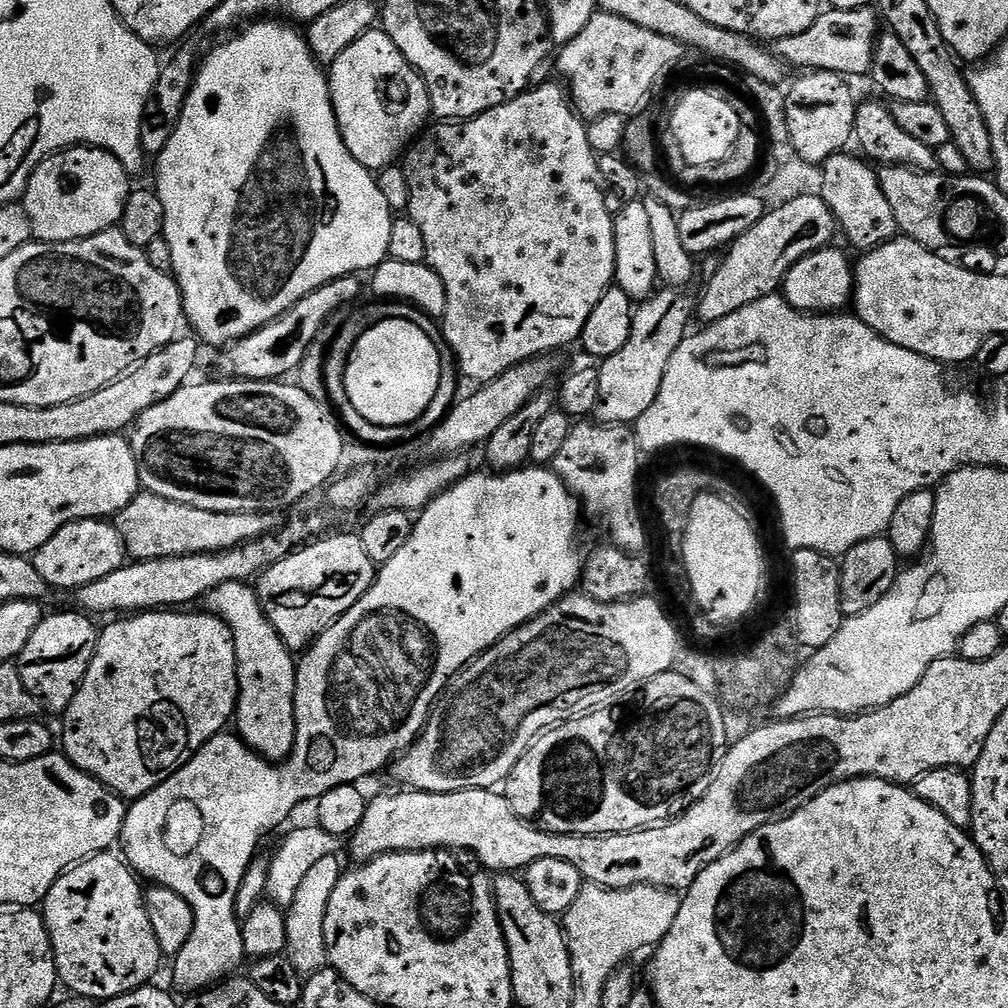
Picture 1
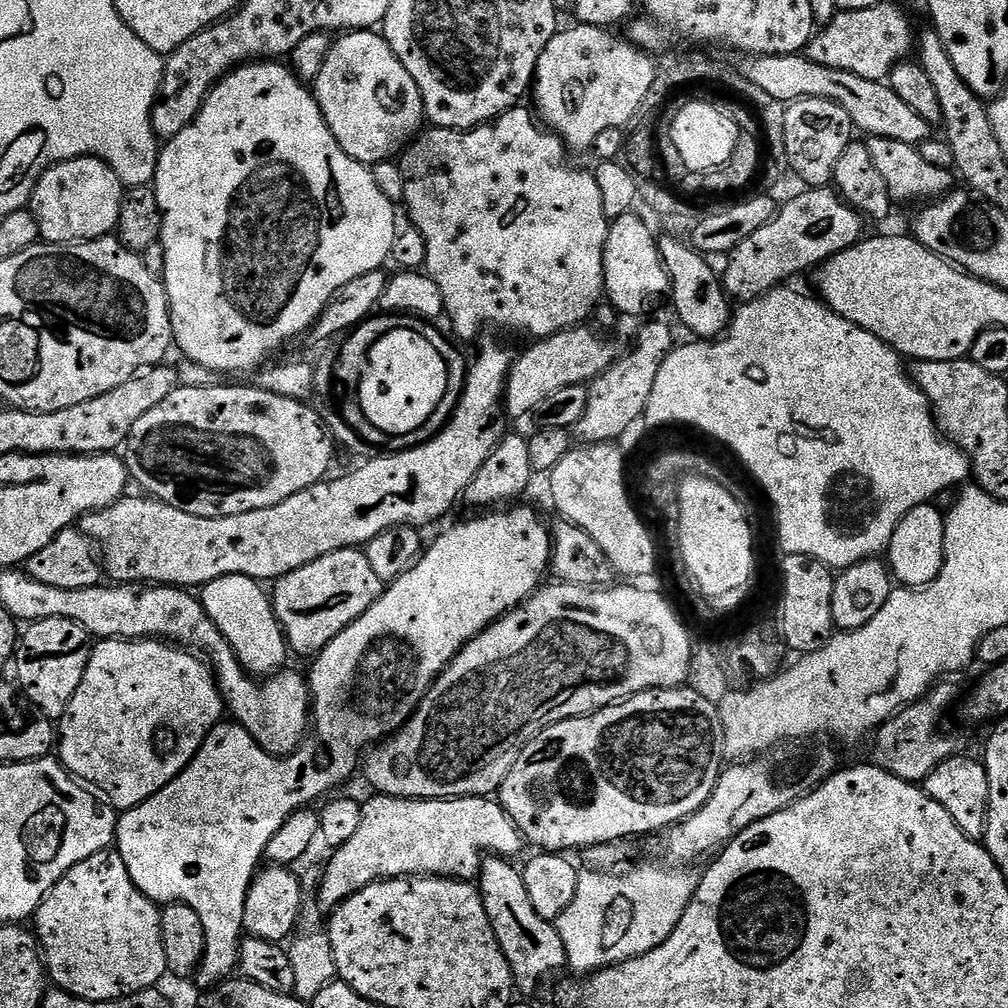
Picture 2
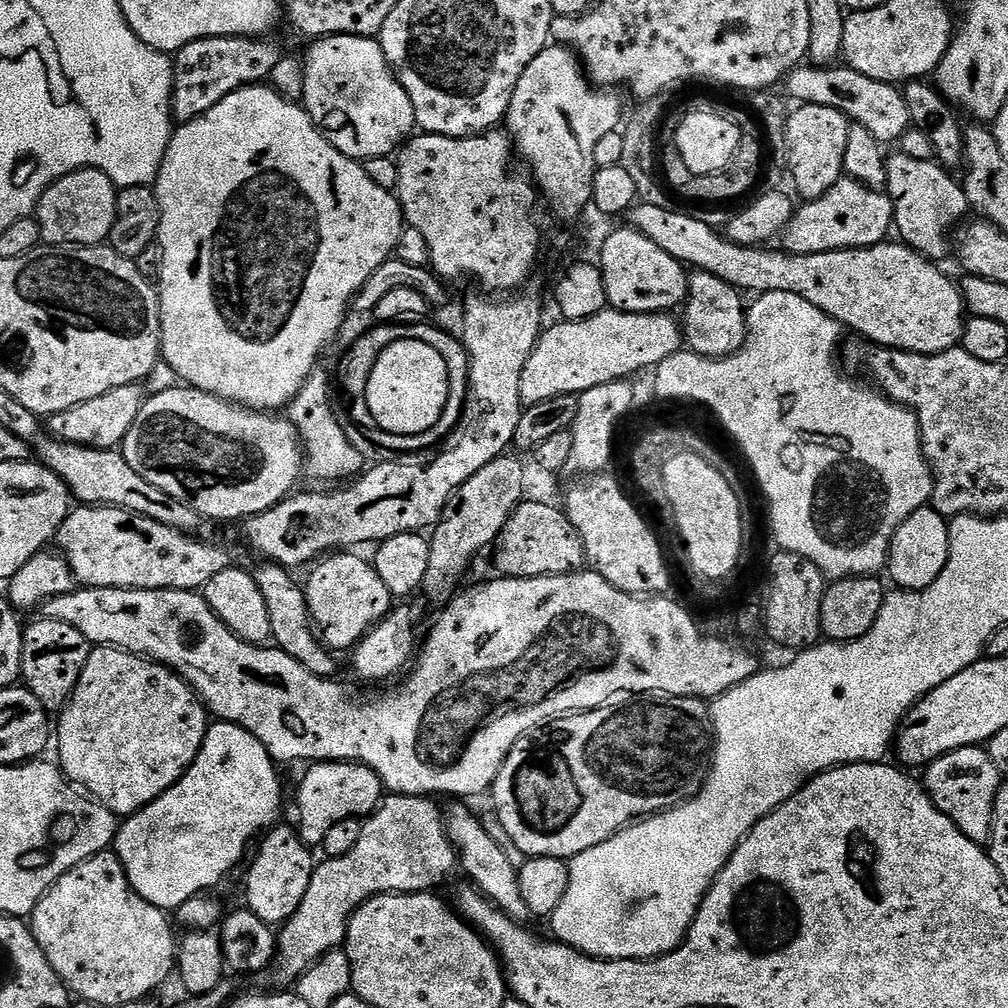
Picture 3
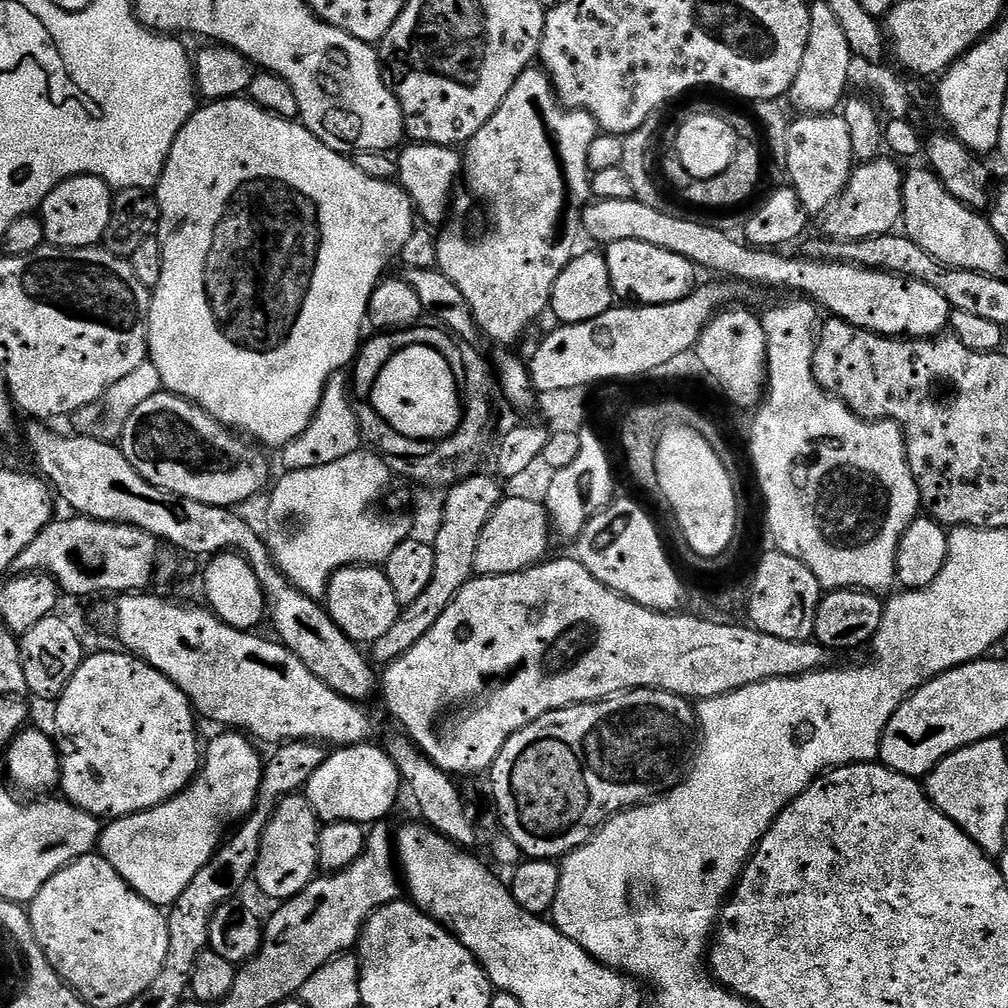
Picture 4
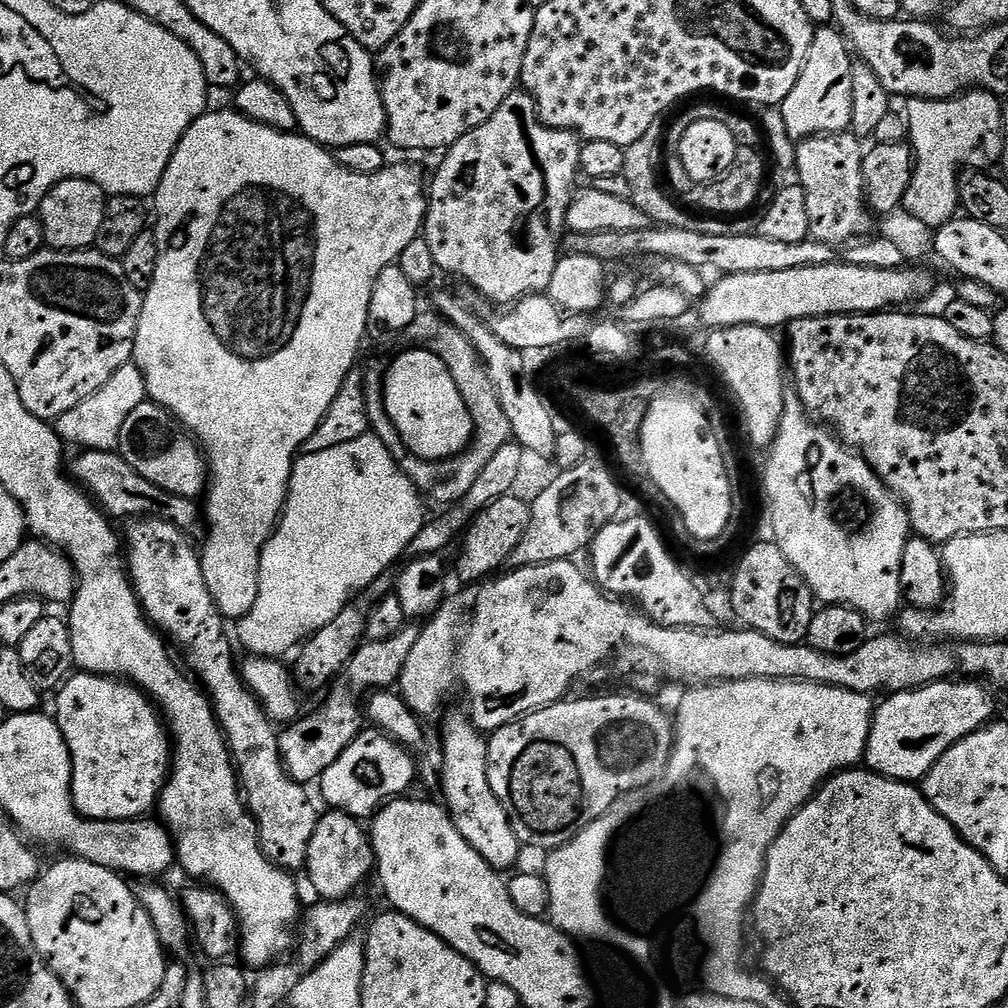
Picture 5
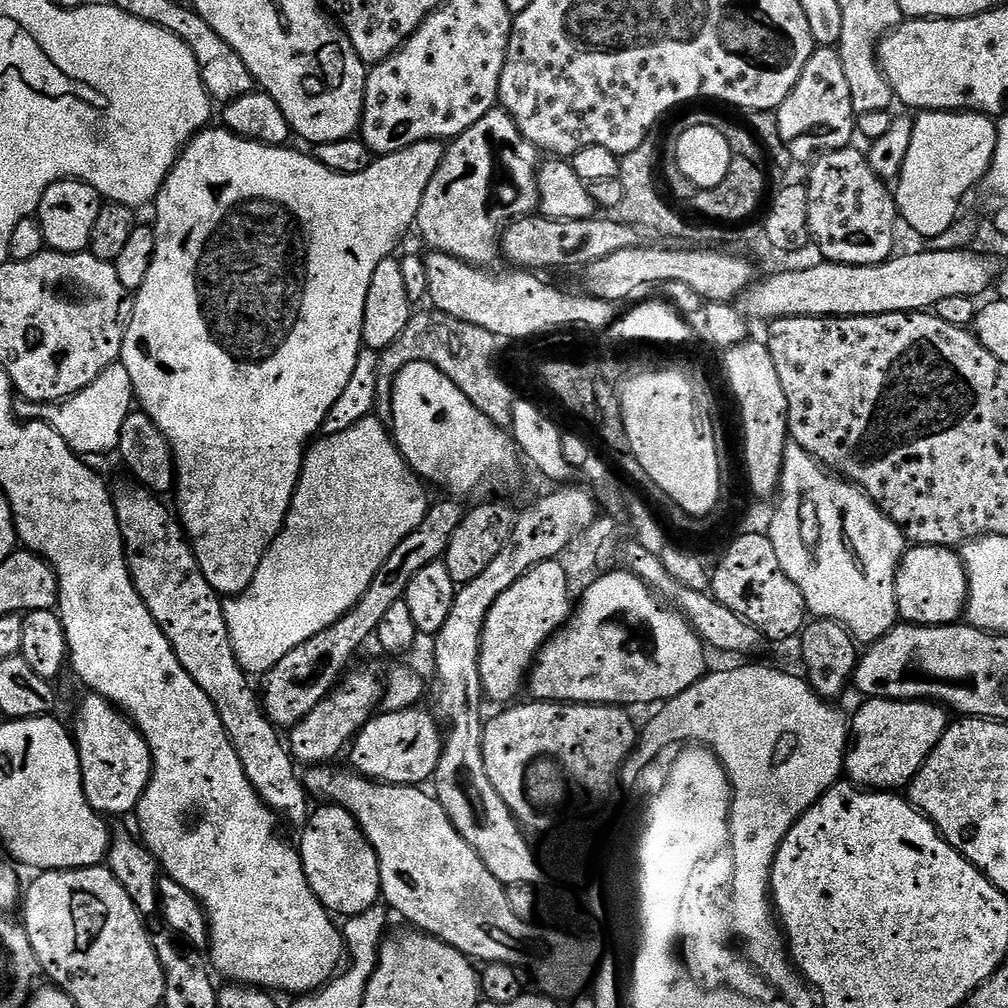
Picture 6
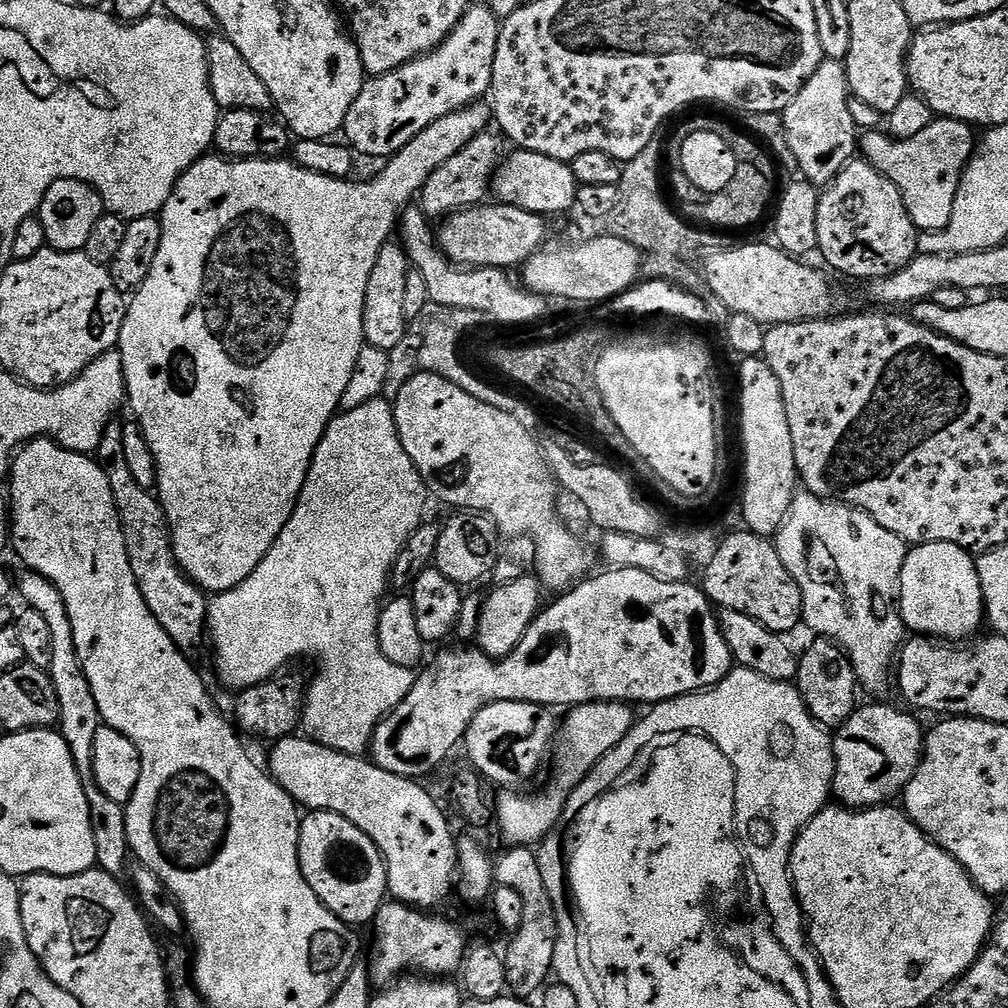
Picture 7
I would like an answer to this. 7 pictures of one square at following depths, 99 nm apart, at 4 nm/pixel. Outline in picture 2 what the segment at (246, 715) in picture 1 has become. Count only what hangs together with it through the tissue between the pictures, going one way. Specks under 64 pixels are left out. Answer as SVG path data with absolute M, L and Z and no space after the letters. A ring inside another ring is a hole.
M223 576L203 585L198 599L206 614L218 626L226 642L234 650L238 662L245 672L256 678L267 678L285 667L284 659L290 656L284 630L276 618L269 593L265 585L249 576Z

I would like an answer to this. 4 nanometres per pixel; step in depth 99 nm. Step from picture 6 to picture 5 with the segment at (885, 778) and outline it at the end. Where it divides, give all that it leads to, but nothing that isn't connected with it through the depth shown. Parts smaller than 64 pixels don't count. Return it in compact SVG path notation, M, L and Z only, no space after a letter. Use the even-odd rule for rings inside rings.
M968 678L963 682L955 679L935 680L932 684L924 684L921 688L912 688L909 692L894 692L879 701L872 714L872 729L868 735L868 745L864 751L863 763L871 771L884 776L887 780L903 780L905 782L923 781L926 773L966 734L974 734L974 730L983 728L993 719L996 712L996 700L992 697L993 689Z

